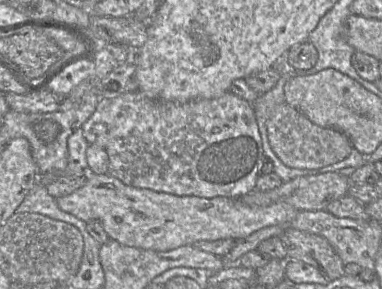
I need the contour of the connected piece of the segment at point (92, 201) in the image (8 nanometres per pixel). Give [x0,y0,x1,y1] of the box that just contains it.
[56,174,299,251]

